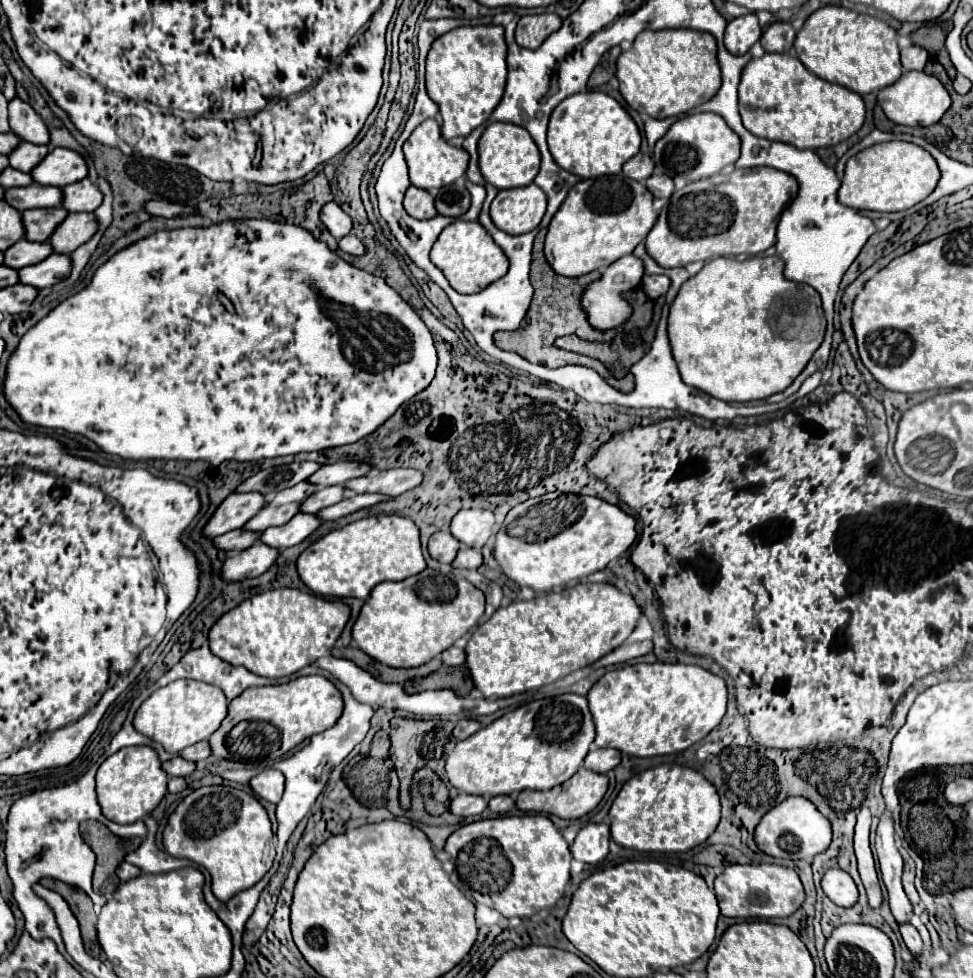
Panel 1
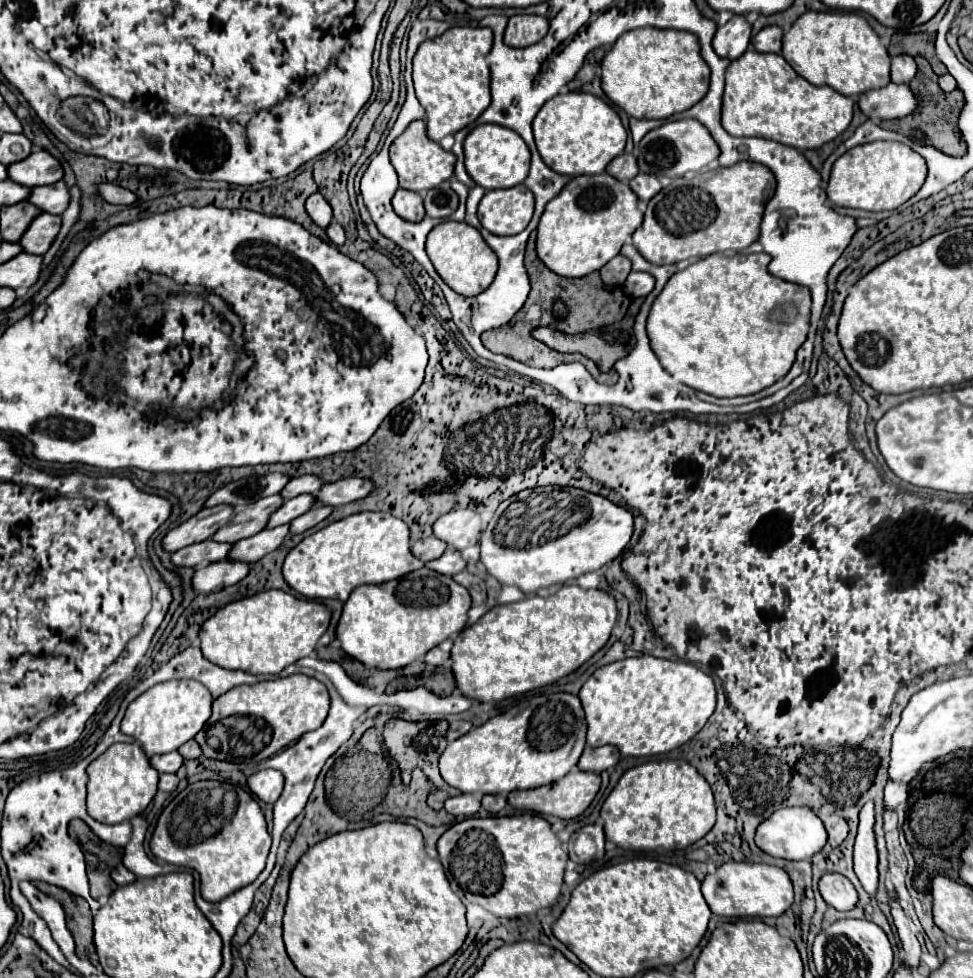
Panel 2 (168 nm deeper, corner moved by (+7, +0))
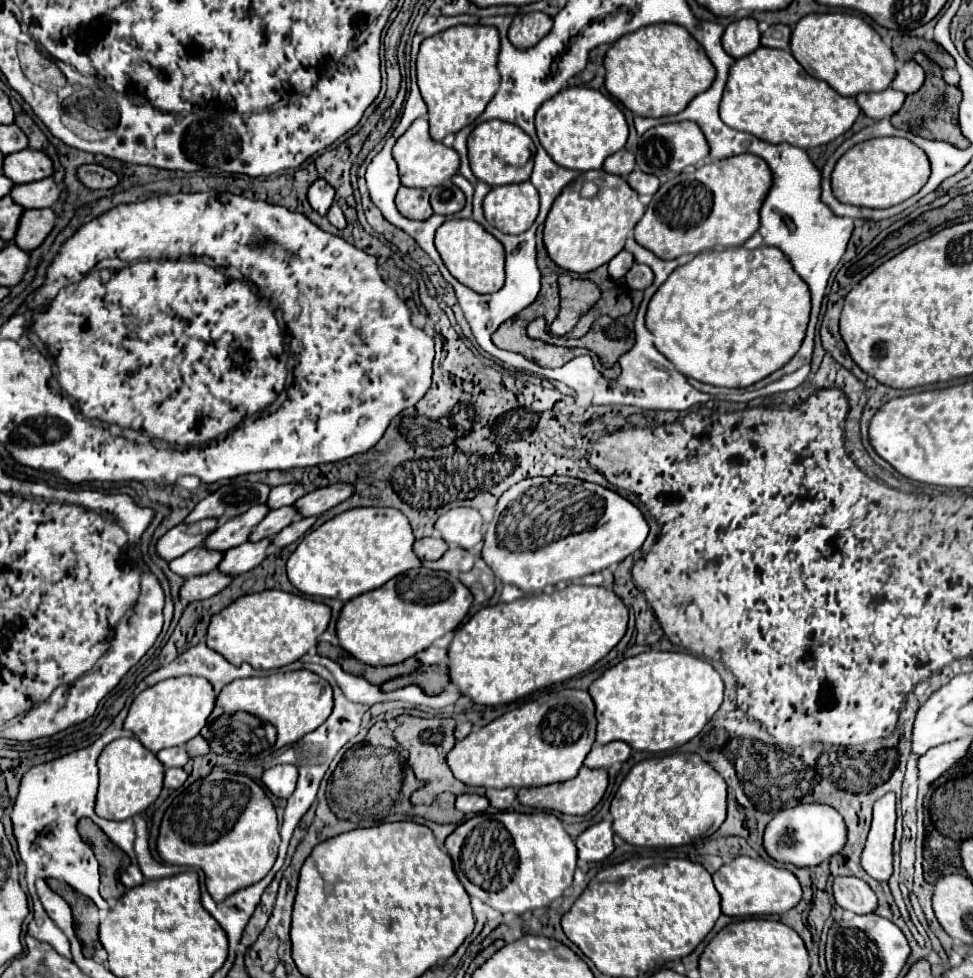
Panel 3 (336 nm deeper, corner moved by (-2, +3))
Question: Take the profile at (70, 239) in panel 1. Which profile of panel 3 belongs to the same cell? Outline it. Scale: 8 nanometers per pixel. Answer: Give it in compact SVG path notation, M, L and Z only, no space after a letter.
M27 209L19 219L15 243L23 251L31 251L43 243L55 223L53 209Z

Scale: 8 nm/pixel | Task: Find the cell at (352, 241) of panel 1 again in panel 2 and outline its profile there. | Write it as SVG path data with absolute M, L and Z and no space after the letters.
M332 222L332 224L330 224L330 228L326 228L326 234L328 234L328 238L330 238L336 246L342 246L342 244L344 244L344 240L346 240L342 226L340 226L340 224L336 224L336 222Z

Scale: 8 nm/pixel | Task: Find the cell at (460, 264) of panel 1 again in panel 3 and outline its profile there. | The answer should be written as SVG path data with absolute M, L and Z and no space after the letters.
M447 219L435 233L435 247L451 275L477 293L495 293L505 283L503 245L473 219Z

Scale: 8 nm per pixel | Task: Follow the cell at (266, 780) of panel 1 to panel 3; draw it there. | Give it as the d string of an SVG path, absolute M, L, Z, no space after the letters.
M275 765L263 773L265 787L275 797L289 797L297 785L297 769L293 765Z

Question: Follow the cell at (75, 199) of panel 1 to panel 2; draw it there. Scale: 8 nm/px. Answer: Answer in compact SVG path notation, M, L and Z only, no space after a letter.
M64 182L32 188L30 202L48 214L62 214L70 204L70 192Z

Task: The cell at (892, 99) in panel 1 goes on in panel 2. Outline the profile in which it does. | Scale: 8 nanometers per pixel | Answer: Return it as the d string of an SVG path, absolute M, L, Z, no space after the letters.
M890 82L884 88L868 90L860 96L858 106L870 120L892 120L904 118L916 112L918 96L908 84Z

